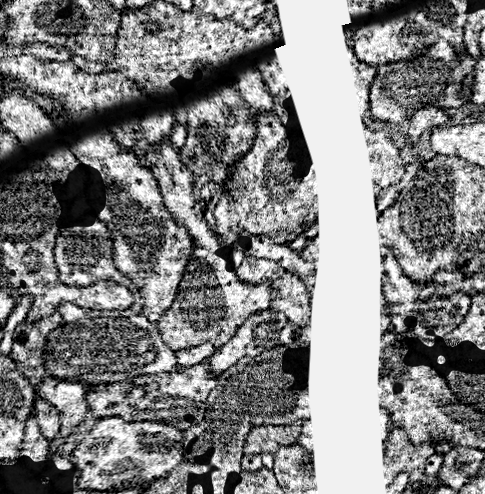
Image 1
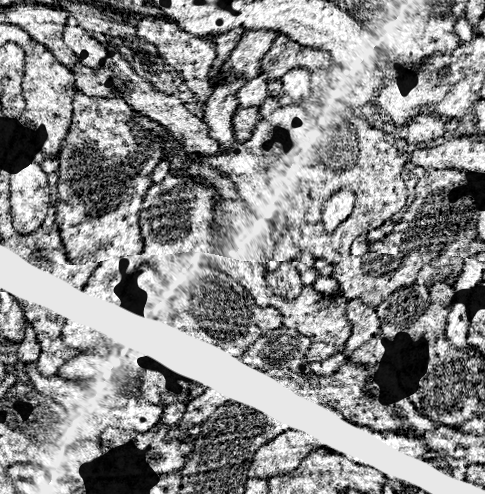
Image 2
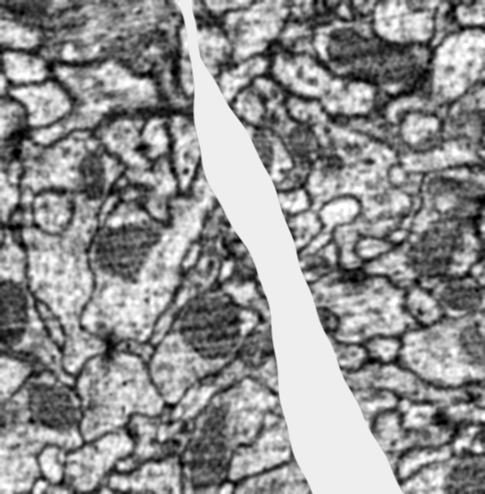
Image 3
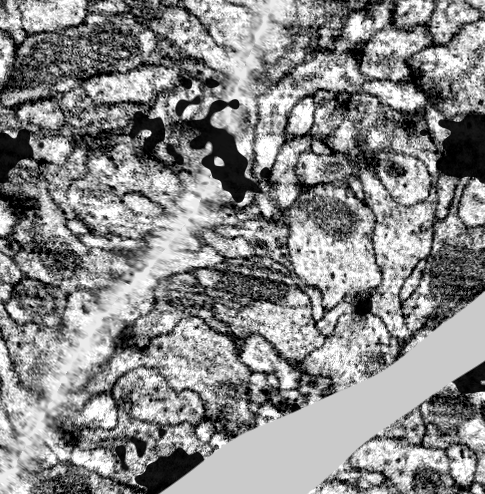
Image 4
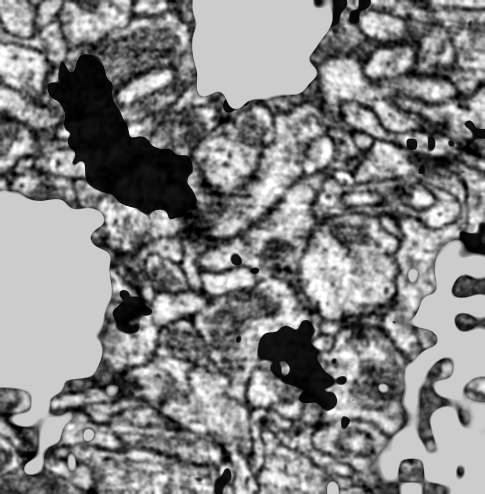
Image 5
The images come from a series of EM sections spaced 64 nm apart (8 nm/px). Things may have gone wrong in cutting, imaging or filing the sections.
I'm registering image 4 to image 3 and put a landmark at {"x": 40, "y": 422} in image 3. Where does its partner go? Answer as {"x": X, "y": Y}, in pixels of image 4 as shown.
{"x": 469, "y": 423}

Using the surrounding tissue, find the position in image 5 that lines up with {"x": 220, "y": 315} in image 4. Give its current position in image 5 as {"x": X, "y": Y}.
{"x": 220, "y": 359}

